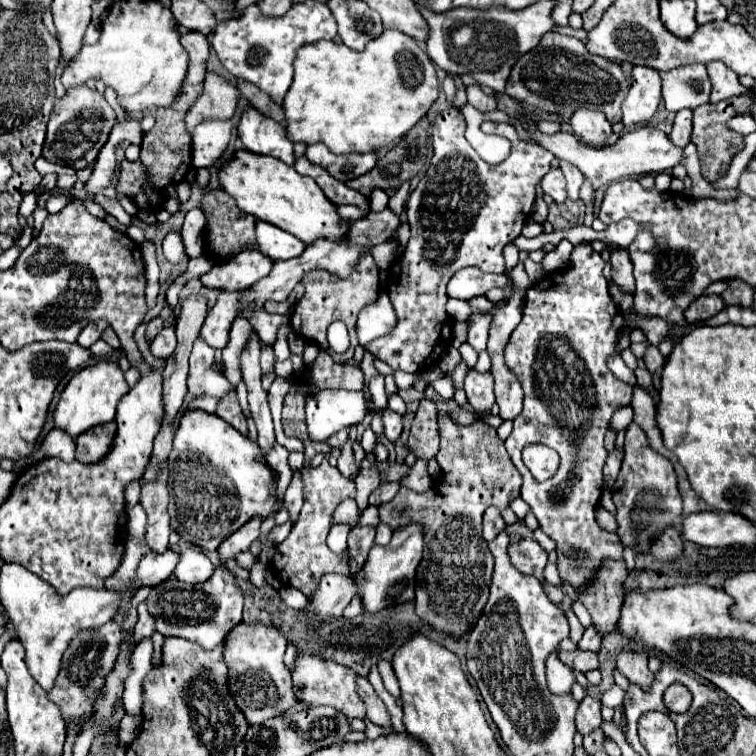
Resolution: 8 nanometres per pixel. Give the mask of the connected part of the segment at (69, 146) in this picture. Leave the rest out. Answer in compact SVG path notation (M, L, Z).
M86 85L76 87L70 95L58 99L50 121L48 121L48 135L42 149L42 157L50 163L68 165L72 169L84 169L94 163L98 151L106 143L110 129L116 123L116 113L100 95L98 91L90 91Z

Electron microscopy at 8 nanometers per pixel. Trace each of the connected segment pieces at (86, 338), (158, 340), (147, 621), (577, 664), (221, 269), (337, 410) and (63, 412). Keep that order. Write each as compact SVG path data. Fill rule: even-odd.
M92 321L92 323L88 323L84 329L82 329L82 333L78 335L78 343L82 345L82 347L92 347L98 339L100 339L100 335L102 335L102 331L108 327L108 323L106 321Z
M166 329L162 333L158 333L154 337L154 341L150 341L150 351L154 357L160 357L160 359L168 359L172 355L176 347L176 335L174 335L174 329Z
M138 605L138 623L136 623L138 641L140 641L142 637L150 637L154 631L156 631L156 625L154 625L152 613L148 611L146 605Z
M576 649L572 653L560 651L558 659L580 673L588 673L588 671L598 669L598 657L596 657L596 653L590 653L590 651L582 651L582 649Z
M258 249L240 251L230 263L214 265L208 273L200 277L202 285L208 289L240 293L250 289L262 277L270 275L274 261L260 253Z
M322 389L306 395L306 419L310 441L326 441L340 429L360 423L366 415L366 399L362 391Z
M100 361L94 363L82 371L78 371L66 389L60 395L60 401L54 411L54 427L66 431L72 439L76 439L82 431L88 431L96 425L104 425L114 421L116 415L116 405L118 401L128 393L128 385L124 381L124 373L116 363L110 361Z

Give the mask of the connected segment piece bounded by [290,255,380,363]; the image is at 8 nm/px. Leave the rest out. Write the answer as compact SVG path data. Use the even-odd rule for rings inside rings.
M364 255L354 271L354 275L350 275L350 279L338 279L336 275L328 273L328 271L310 271L310 275L304 275L302 279L306 291L304 291L304 297L294 305L294 313L290 317L290 325L292 329L302 335L304 339L308 341L314 341L316 345L320 345L322 349L326 349L332 359L336 363L346 363L352 355L354 355L354 349L358 345L358 339L356 339L356 319L358 319L358 313L362 311L362 307L366 307L368 303L374 303L374 299L378 297L380 293L380 283L378 283L378 267L374 263L374 259L370 255ZM332 321L344 321L348 331L350 331L350 349L342 355L334 353L330 347L328 347L328 341L326 341L326 329Z

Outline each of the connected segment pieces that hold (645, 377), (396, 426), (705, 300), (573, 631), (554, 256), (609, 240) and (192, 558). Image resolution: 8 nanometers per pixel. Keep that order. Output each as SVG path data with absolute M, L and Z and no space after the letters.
M638 367L634 373L636 373L636 379L638 379L638 385L644 387L644 389L648 389L648 391L652 393L654 401L658 401L658 395L656 395L656 391L652 389L652 377L650 377L650 373L648 373L646 369L640 369L640 367Z
M384 409L384 413L382 413L382 423L384 423L384 435L386 435L390 441L398 439L396 435L400 435L400 431L402 431L402 419L400 419L392 409Z
M702 295L702 297L698 297L698 299L694 299L690 305L688 305L688 309L684 311L684 319L688 321L688 323L694 323L694 321L698 321L698 319L710 319L710 317L714 317L720 309L724 309L724 303L722 303L722 299L718 297L718 295Z
M568 611L566 617L568 617L568 623L570 623L570 639L574 643L578 643L580 637L582 637L582 633L584 633L584 627L582 627L582 623L578 621L578 617L572 611Z
M560 241L554 251L546 253L544 259L542 259L542 267L550 273L550 271L560 271L566 267L568 263L568 257L574 249L574 245L570 241Z
M622 219L618 223L612 223L608 225L604 231L598 231L602 233L602 239L596 239L596 241L604 241L606 245L622 245L622 247L628 247L634 239L636 239L636 233L638 233L638 227L632 219Z
M194 547L182 551L178 567L174 571L174 575L186 583L202 583L202 581L210 579L212 573L214 573L212 561L206 557L204 551L194 549Z

